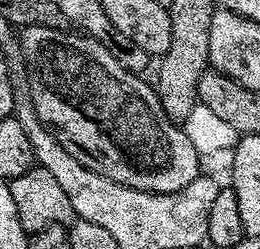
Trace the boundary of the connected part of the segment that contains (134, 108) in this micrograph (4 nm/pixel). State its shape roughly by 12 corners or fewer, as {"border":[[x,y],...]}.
{"border":[[22,26],[31,106],[77,163],[176,193],[201,156],[156,86],[78,31]]}

